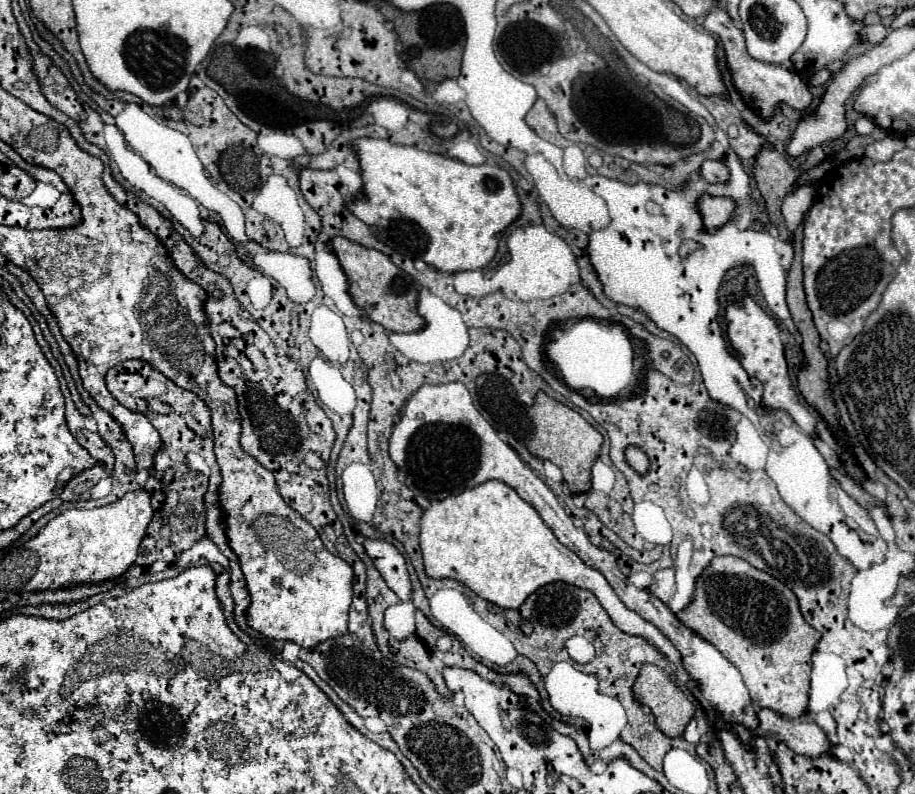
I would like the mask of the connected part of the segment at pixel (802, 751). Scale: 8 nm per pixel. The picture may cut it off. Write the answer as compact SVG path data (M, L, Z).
M761 709L757 713L759 729L757 733L765 739L775 739L785 743L797 755L803 757L821 757L823 753L833 751L833 743L827 733L807 719L783 719L771 709Z

